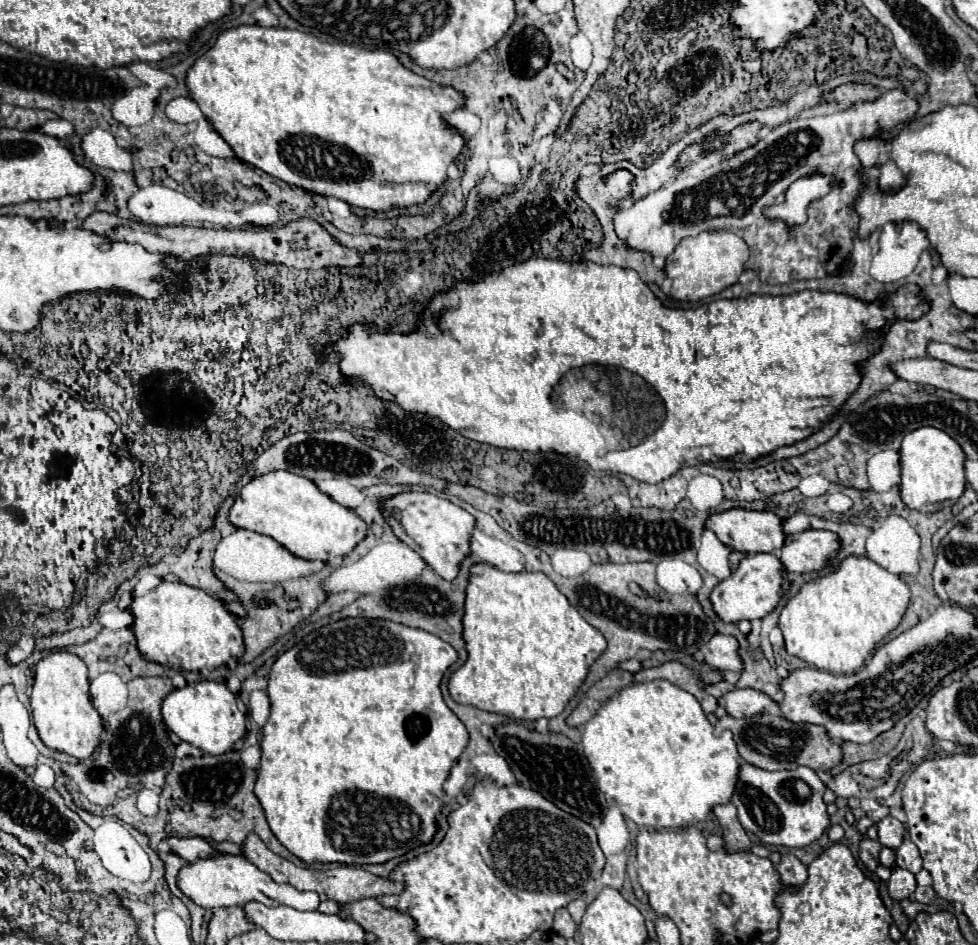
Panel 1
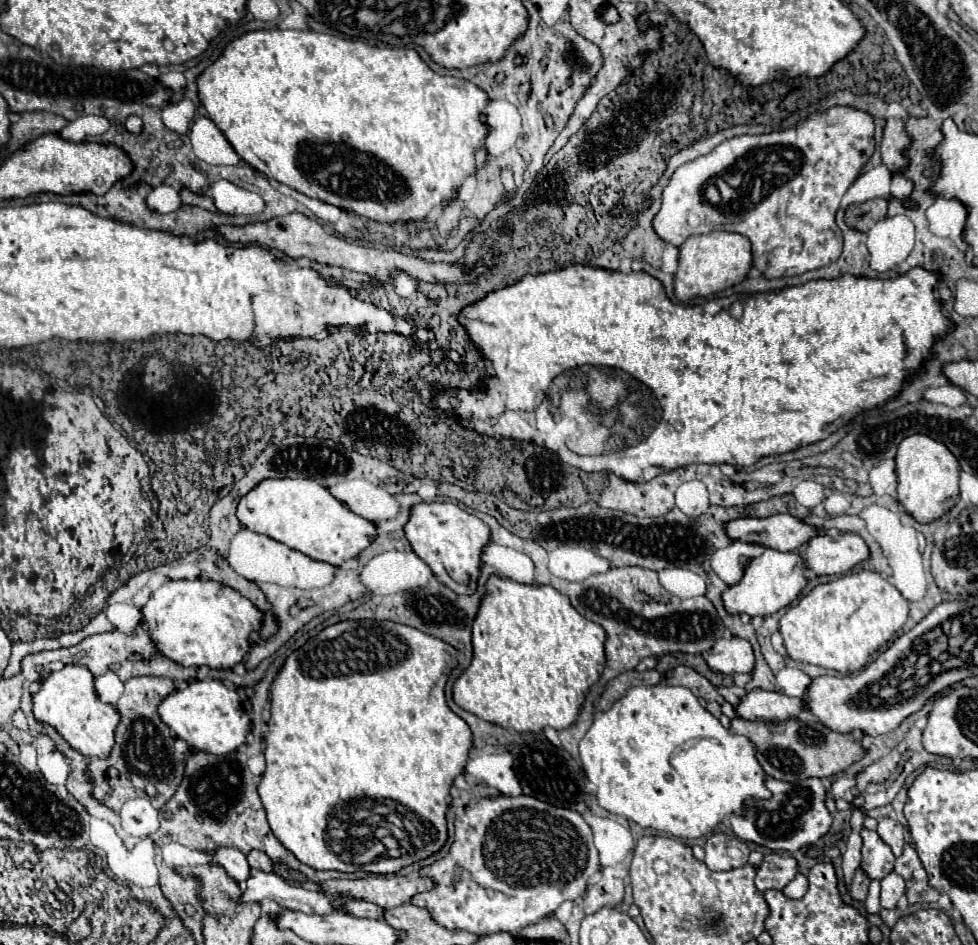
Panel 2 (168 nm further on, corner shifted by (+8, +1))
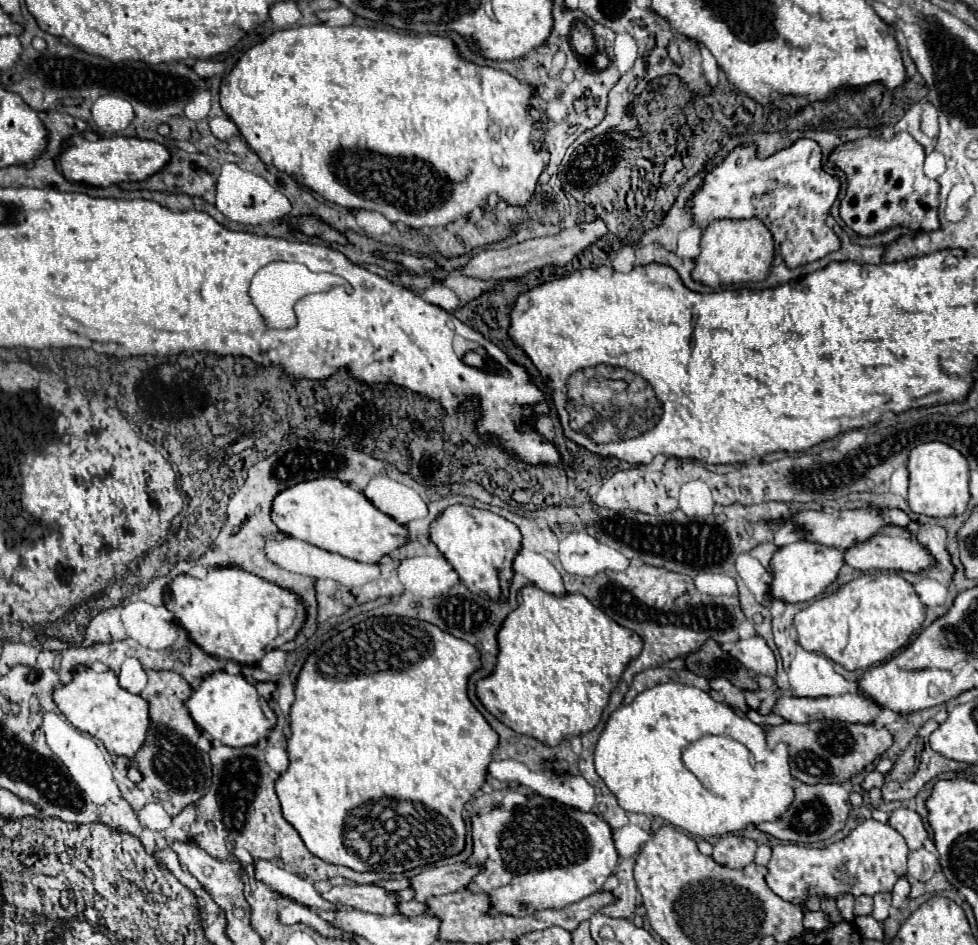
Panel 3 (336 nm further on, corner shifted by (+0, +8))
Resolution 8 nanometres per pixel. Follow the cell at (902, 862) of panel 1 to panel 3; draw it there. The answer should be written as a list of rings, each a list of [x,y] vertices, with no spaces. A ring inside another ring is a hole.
[[[926,848],[914,850],[908,854],[908,876],[926,882],[934,876],[934,870],[938,866],[938,860],[934,854],[930,854]]]

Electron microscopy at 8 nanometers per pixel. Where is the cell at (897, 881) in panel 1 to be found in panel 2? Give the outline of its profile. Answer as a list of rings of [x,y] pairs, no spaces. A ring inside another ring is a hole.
[[[890,873],[888,877],[882,879],[882,893],[880,893],[880,903],[884,909],[894,909],[898,899],[904,895],[904,879],[896,873]]]

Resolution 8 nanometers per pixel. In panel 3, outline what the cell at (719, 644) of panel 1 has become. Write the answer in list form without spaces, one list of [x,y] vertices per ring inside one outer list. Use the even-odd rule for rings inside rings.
[[[754,636],[748,640],[738,640],[730,650],[730,656],[744,664],[754,674],[768,674],[774,678],[776,674],[776,660],[764,638]]]

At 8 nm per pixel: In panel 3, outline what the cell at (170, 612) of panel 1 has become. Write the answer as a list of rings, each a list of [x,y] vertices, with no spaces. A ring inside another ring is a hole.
[[[216,568],[204,578],[192,578],[188,574],[172,578],[164,594],[164,606],[174,614],[176,624],[186,630],[188,640],[202,652],[248,666],[294,638],[304,622],[304,608],[292,592],[238,568]],[[286,606],[298,612],[298,624],[290,630],[290,636],[278,632],[278,610]]]

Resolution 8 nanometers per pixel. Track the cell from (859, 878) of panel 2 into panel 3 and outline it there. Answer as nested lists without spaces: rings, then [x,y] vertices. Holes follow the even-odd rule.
[[[858,896],[854,902],[854,914],[862,916],[862,914],[870,914],[872,912],[872,898],[870,896]]]

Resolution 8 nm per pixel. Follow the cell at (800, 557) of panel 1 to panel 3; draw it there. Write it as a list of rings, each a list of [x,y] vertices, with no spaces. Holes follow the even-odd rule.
[[[882,528],[878,534],[868,538],[866,542],[856,542],[850,548],[844,550],[844,562],[856,570],[868,572],[868,570],[908,570],[916,572],[920,568],[926,568],[932,564],[932,556],[926,548],[922,548],[918,542],[910,538],[908,532],[902,528]]]

